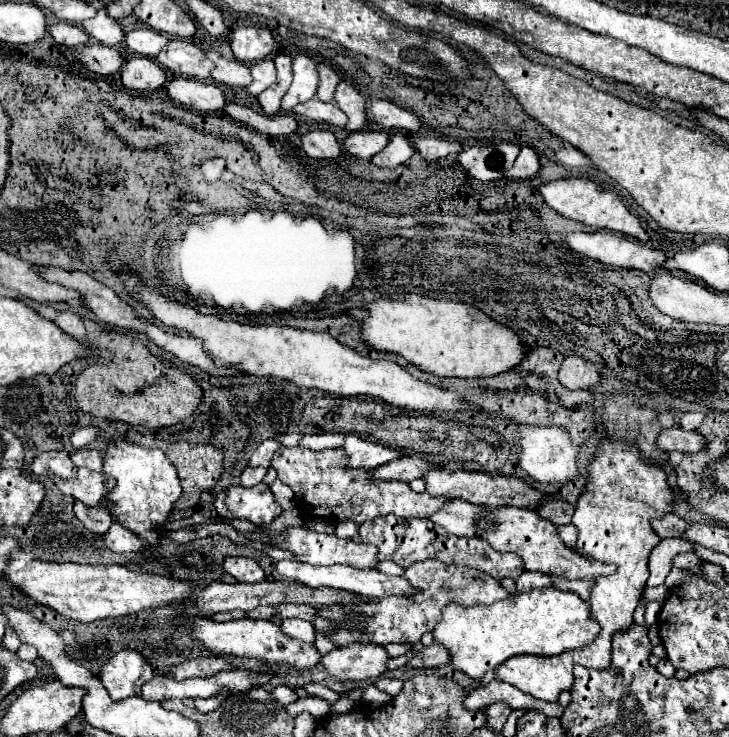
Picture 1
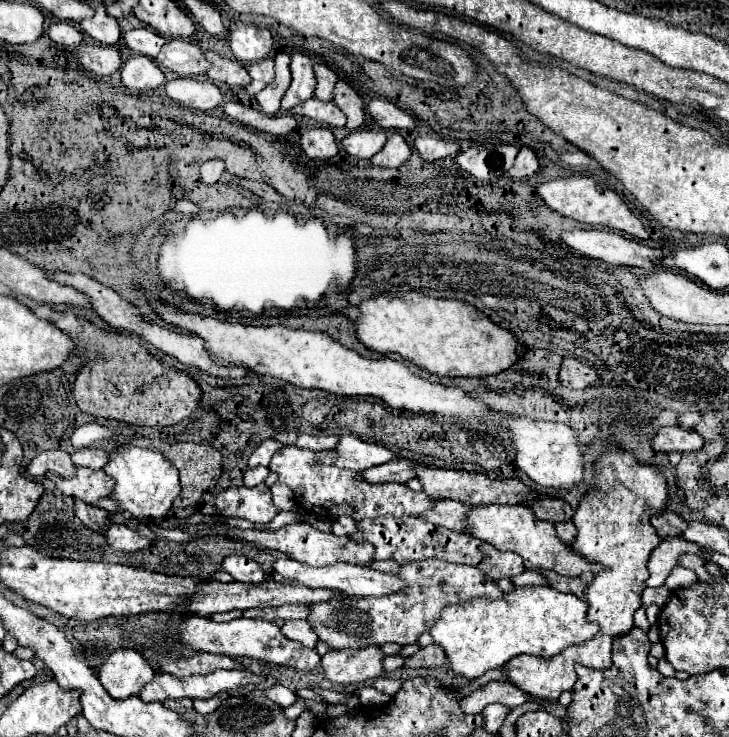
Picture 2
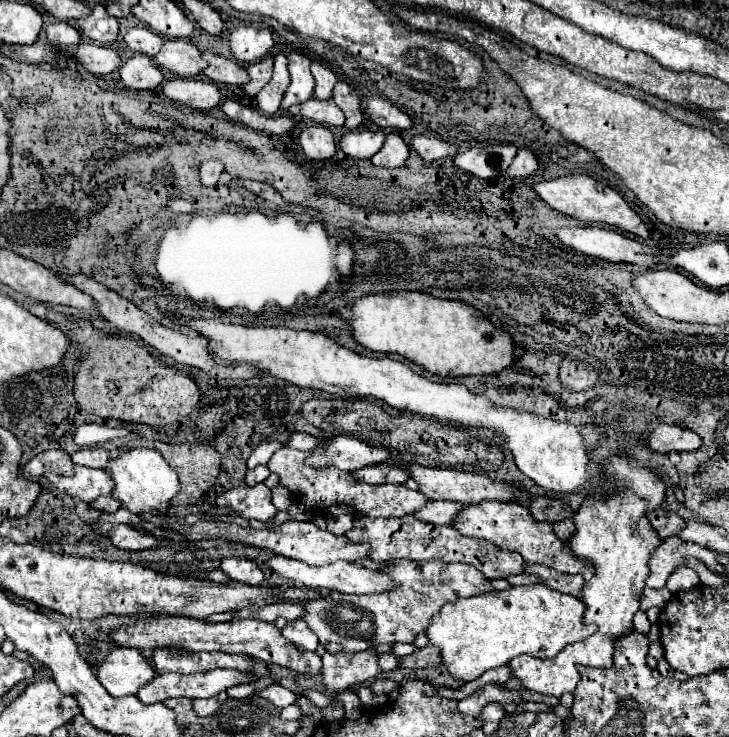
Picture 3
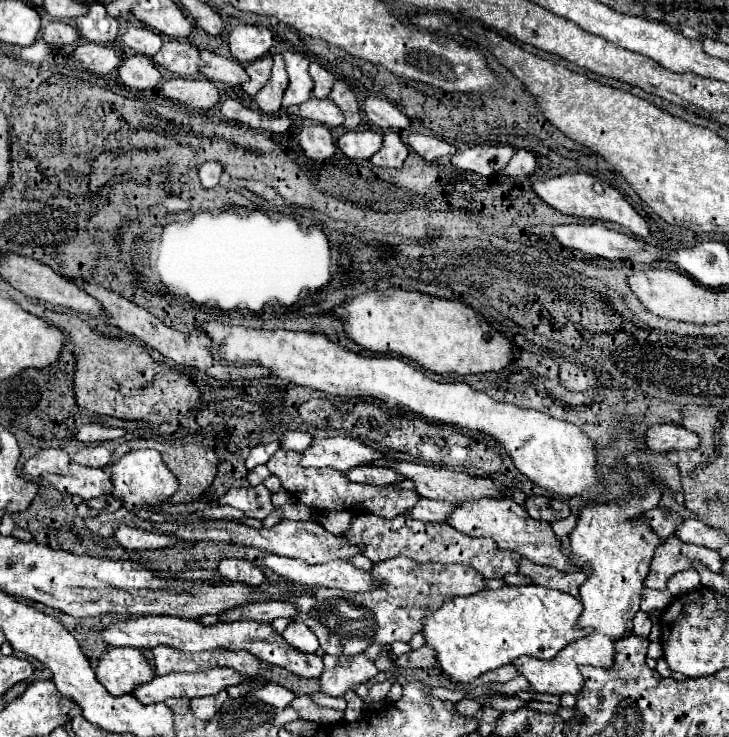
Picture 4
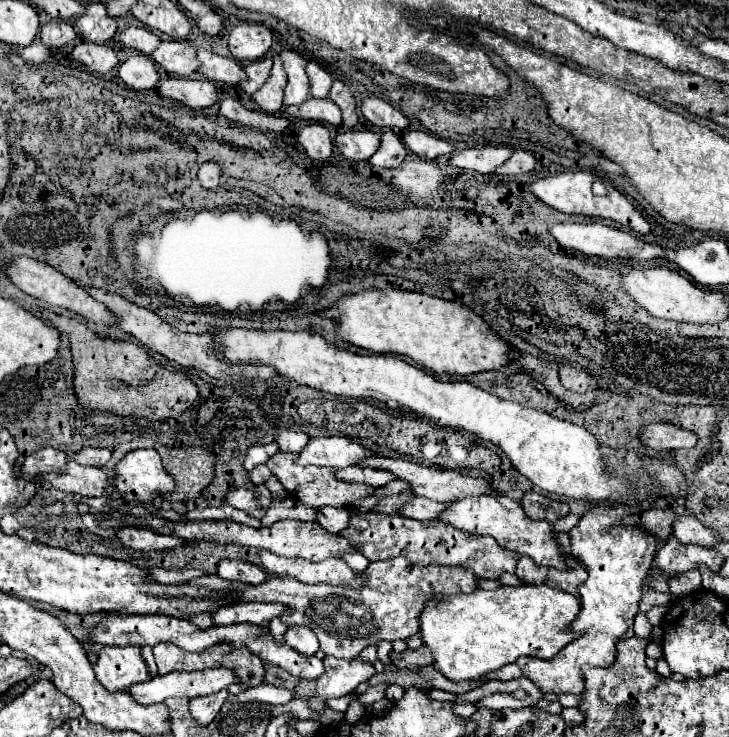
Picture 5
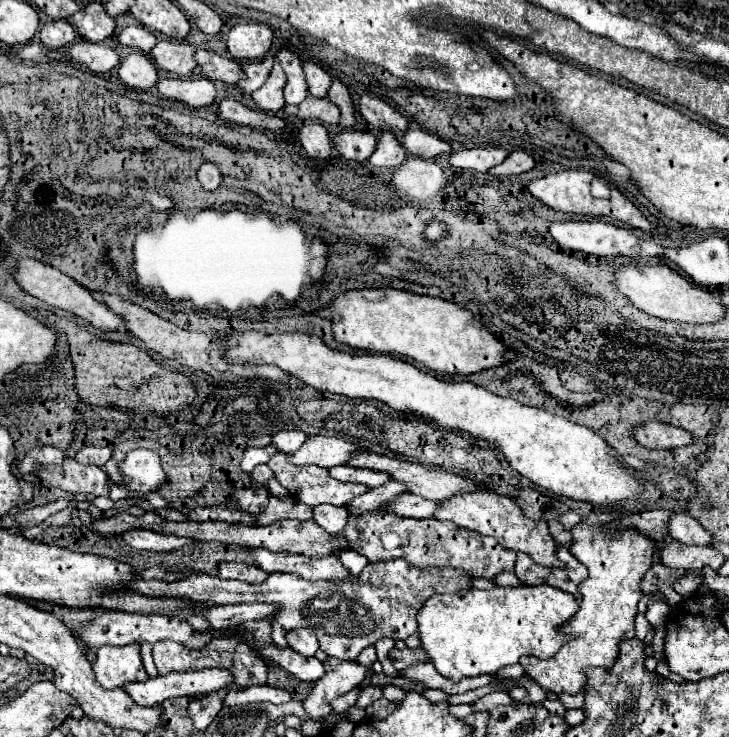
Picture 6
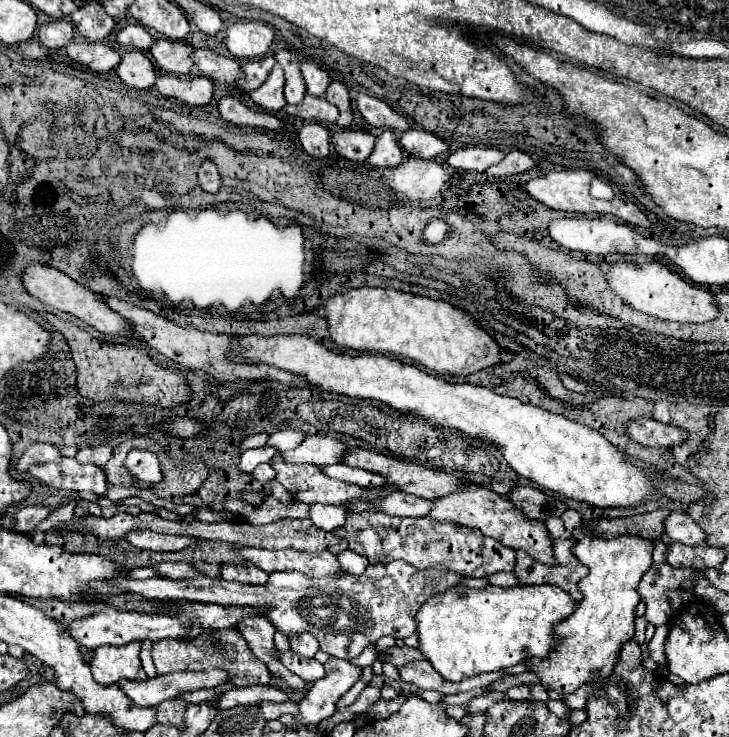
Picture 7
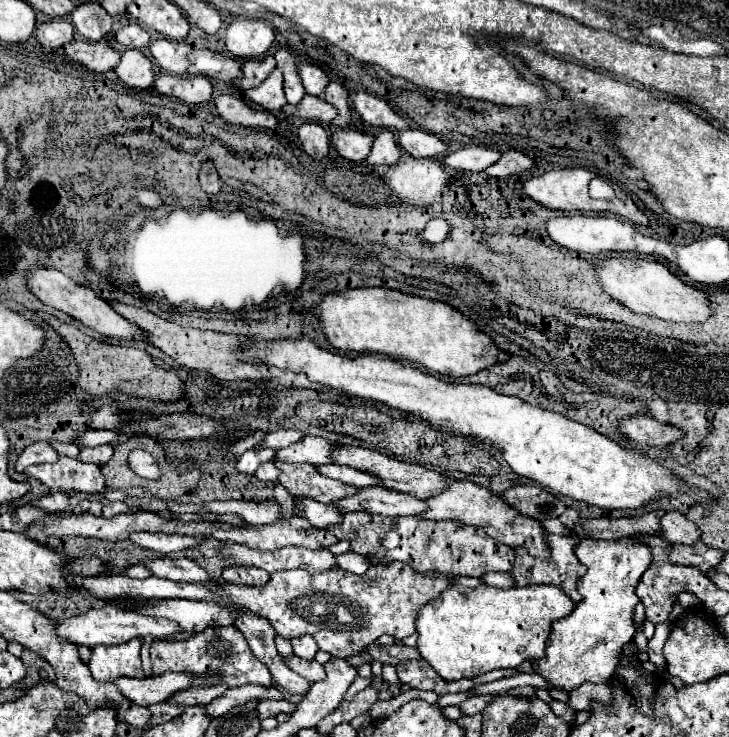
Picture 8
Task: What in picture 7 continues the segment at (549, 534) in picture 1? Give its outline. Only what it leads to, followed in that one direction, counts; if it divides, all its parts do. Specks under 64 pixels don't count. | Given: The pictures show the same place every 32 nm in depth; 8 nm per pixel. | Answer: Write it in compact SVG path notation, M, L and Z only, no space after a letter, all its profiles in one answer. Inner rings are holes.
M466 482L458 490L446 494L446 496L440 496L438 500L432 500L432 504L434 506L428 514L428 518L432 518L432 520L448 520L448 522L456 522L456 524L462 524L462 526L478 528L486 536L496 538L498 542L502 542L508 548L514 548L514 550L522 548L532 558L536 558L540 562L554 562L552 540L548 536L548 530L546 530L544 522L526 518L518 508L512 506L512 502L508 502L504 496L498 496L496 492L492 492L484 486Z

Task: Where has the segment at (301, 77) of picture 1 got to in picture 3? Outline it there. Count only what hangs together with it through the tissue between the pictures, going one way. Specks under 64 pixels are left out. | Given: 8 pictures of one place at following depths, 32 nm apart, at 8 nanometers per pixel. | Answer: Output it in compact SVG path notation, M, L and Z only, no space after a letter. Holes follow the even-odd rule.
M290 52L286 54L286 58L288 58L288 72L290 72L290 86L284 92L284 100L282 100L284 110L288 110L294 104L302 104L312 96L314 90L310 60L298 52Z

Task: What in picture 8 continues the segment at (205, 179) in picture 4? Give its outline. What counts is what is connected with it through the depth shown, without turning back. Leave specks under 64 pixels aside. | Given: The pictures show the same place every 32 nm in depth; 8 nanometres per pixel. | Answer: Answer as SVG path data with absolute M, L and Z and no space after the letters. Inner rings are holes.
M206 162L206 164L202 166L202 170L200 170L200 186L202 186L202 190L208 192L208 194L218 194L218 190L220 190L218 172L216 172L216 168L214 168L210 162Z

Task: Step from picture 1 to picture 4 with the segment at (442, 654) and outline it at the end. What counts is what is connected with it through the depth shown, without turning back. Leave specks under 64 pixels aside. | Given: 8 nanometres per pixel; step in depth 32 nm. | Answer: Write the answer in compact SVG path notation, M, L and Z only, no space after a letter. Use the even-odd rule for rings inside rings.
M422 646L418 650L412 650L402 656L392 654L392 660L396 662L398 668L434 668L436 666L436 656L434 656L432 648L428 648L428 646Z

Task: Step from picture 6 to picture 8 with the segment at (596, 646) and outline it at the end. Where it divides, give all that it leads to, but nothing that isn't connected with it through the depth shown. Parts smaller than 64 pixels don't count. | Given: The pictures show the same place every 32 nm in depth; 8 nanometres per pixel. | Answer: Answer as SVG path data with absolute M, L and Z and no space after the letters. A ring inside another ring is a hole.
M582 538L574 552L580 564L586 566L586 574L578 580L582 602L576 604L572 614L552 624L546 656L534 660L534 670L550 684L566 692L582 682L608 682L614 674L624 644L636 634L632 620L634 606L640 602L636 596L636 586L652 562L648 546L642 546L632 538Z

